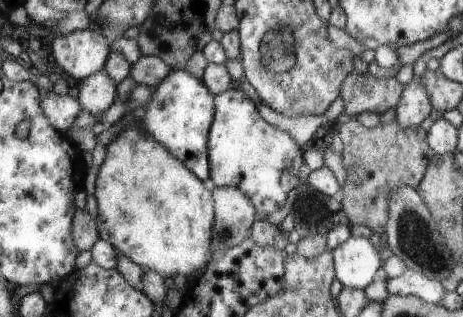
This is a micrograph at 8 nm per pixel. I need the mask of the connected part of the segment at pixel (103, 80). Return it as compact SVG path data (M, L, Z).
M105 67L83 83L78 83L79 104L81 111L87 111L95 117L96 122L102 122L103 114L112 106L117 96L116 86L111 82Z

